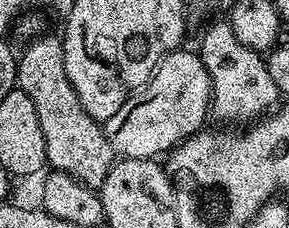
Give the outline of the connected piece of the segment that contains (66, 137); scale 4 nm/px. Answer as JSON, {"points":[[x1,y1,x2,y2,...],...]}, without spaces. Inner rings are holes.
{"points":[[38,35,28,42,25,50,20,50,17,57,17,83,16,88,21,89,31,99,35,107,35,115,39,115,39,127,43,130,43,143,45,144,45,159,50,170,58,169,71,175,77,181,82,181,89,189,100,190,103,179,107,179,107,171,115,163,115,154,111,143,107,139,102,122,95,120,79,103,75,89,71,87,71,79,67,79,65,66,65,42,60,36,45,37]]}

